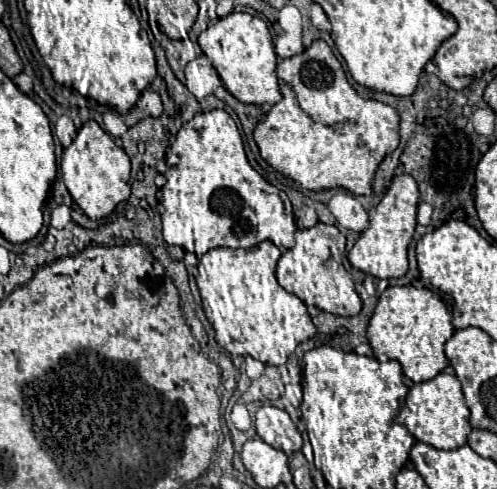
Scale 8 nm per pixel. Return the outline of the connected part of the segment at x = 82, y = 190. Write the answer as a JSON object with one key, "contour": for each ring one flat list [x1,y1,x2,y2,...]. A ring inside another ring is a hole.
{"contour":[[95,120,85,122,83,128,77,132,77,138,73,140,73,144,65,148,63,160,61,160,61,172,63,172,63,182,69,194,73,196,75,204,91,220,101,220,109,216,119,202,129,198,131,162,127,154,123,152,123,148,119,148,113,142,113,138]]}

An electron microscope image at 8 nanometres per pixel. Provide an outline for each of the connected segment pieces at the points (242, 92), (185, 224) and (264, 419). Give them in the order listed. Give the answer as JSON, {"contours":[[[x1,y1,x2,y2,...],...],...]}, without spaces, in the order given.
{"contours":[[[231,12,219,18,199,36,199,46,209,62,215,66,223,86,243,104,277,104,281,100,279,82,275,76,277,54,273,48,273,38,265,20,251,16,247,12]],[[225,110,203,112,191,118,187,124,183,124,165,154,165,162,167,182,161,188,161,220,163,238,167,244,183,246,197,258,201,258,205,252,213,248,253,248,263,240,271,240,277,248,285,250,293,246,293,234,297,226,291,202,281,194,279,188,271,186,249,166,237,126]],[[261,406,255,414,255,428,261,440,277,450,283,450,287,456,301,450,301,432,291,422,289,414,281,408]]]}

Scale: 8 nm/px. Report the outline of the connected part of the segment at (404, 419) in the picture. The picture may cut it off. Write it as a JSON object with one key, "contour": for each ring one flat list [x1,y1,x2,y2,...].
{"contour":[[437,374,435,378,415,384,407,398,405,404,397,416,397,422,403,424,419,442,431,444,441,450,455,450,467,444,467,436,473,430,469,424,469,408,463,398,461,384,457,376,453,374]]}

